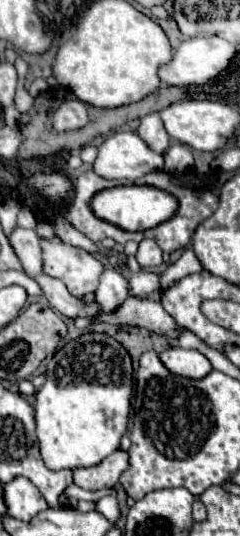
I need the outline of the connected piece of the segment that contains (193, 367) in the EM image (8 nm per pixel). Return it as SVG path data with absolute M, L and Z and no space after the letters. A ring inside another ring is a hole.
M170 347L160 353L160 361L176 375L190 377L190 379L202 379L212 371L210 361L198 351L198 349L182 349L182 347Z

